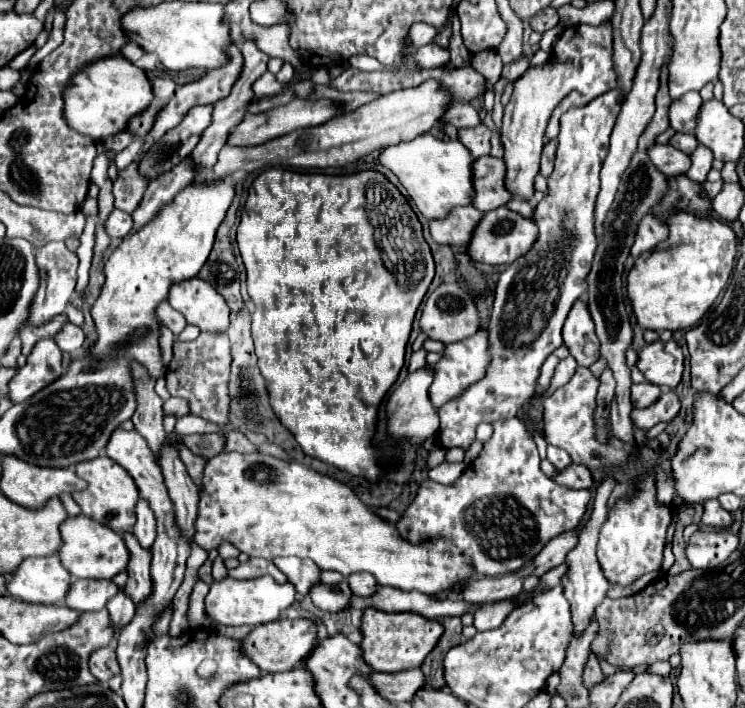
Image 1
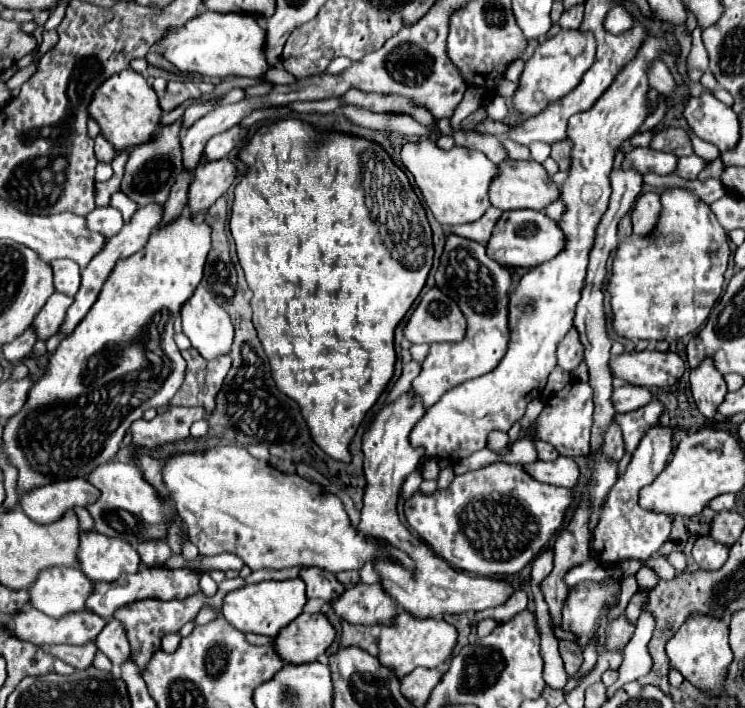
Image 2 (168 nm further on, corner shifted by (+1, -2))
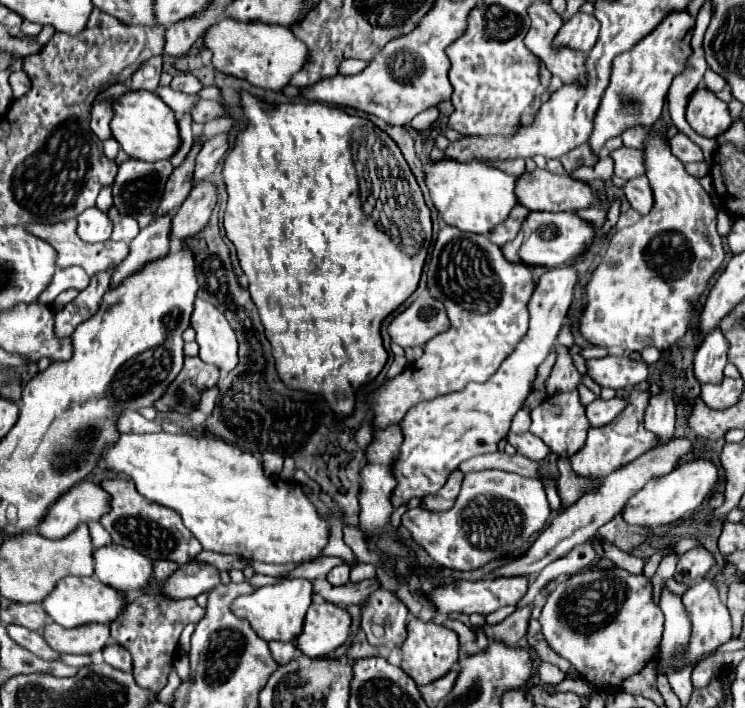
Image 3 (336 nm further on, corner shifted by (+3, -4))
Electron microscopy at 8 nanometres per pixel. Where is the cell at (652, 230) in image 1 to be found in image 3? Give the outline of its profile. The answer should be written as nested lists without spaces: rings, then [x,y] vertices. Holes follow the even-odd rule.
[[[640,175],[640,177],[636,177],[636,179],[626,181],[626,185],[624,185],[622,189],[624,189],[626,199],[630,201],[630,205],[632,205],[638,213],[646,215],[646,213],[652,209],[654,197],[652,197],[652,189],[650,189],[650,185],[648,185],[646,175]]]

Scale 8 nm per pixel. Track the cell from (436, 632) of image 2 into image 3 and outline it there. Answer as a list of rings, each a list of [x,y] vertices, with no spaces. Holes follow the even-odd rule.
[[[412,617],[408,623],[408,639],[406,643],[402,643],[402,653],[404,653],[402,669],[418,685],[428,685],[452,669],[452,665],[460,657],[460,643],[458,643],[458,635],[452,629],[446,629],[444,625],[436,625],[432,621],[422,621]]]

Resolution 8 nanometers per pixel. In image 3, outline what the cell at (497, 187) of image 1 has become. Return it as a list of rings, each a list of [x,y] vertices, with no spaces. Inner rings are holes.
[[[536,169],[518,179],[518,201],[530,211],[578,211],[598,205],[598,195],[588,183],[572,179],[568,173],[554,175],[546,169]]]

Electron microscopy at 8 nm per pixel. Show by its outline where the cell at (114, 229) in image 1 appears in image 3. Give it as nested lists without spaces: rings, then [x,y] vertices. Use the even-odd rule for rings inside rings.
[[[90,207],[78,217],[78,235],[86,243],[102,243],[110,239],[110,233],[112,233],[112,223],[108,215],[102,213],[98,207]]]

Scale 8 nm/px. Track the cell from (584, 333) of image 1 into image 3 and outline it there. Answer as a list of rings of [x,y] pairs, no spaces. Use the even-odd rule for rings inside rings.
[[[556,345],[554,349],[558,353],[558,359],[550,371],[550,377],[544,383],[546,393],[554,395],[554,393],[562,393],[562,391],[574,391],[582,383],[582,375],[572,365],[572,359],[570,359],[570,353],[566,347]]]

